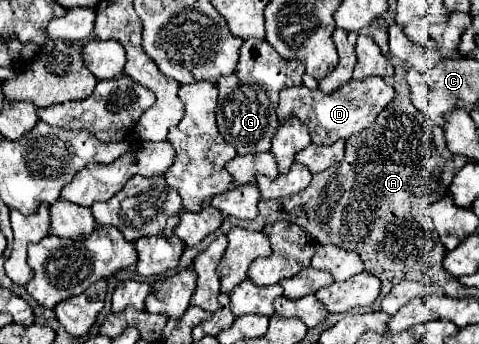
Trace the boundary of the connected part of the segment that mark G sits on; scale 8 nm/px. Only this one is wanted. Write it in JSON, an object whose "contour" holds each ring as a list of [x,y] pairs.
{"contour":[[[247,38],[241,46],[241,56],[237,70],[231,76],[217,80],[217,128],[221,136],[235,146],[239,154],[265,152],[271,148],[271,138],[277,128],[277,104],[279,92],[287,86],[301,84],[305,74],[305,64],[301,60],[285,60],[267,40]]]}

